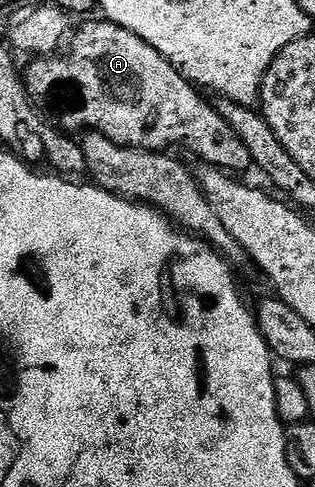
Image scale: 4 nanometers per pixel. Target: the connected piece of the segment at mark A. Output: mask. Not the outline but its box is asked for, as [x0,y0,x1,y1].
[26,19,253,175]

